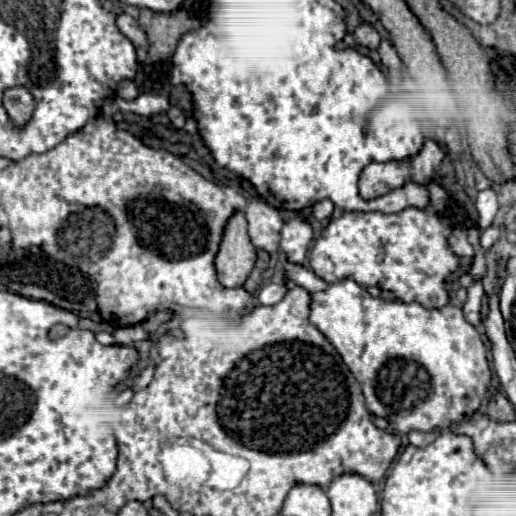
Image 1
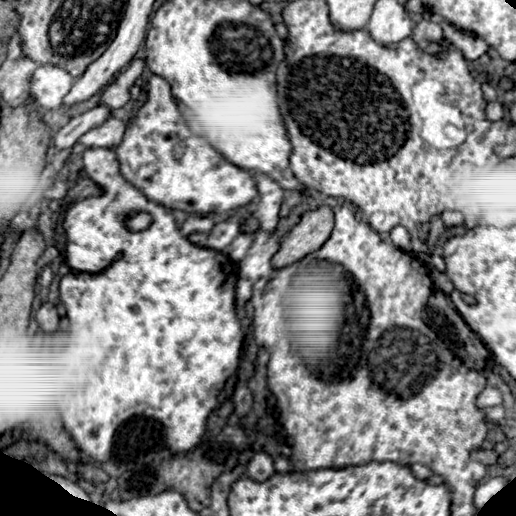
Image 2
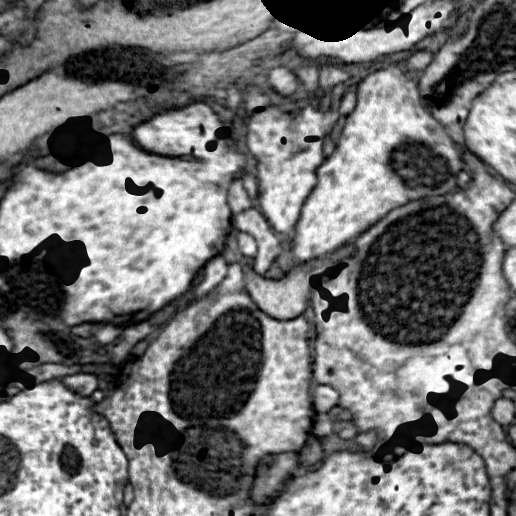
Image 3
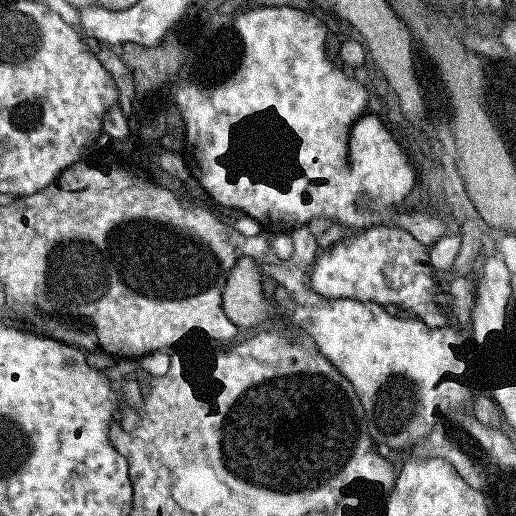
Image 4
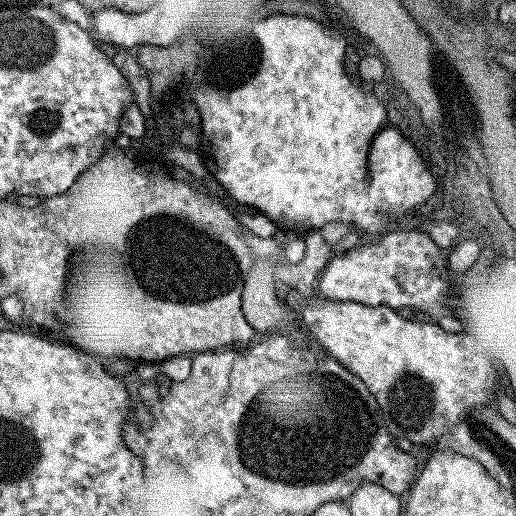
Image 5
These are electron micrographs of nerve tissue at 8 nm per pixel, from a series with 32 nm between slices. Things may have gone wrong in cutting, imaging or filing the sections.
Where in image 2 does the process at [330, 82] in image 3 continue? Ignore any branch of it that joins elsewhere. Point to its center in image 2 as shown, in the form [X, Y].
[116, 95]

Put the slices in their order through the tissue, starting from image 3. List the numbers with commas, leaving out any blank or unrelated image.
3, 5, 4, 2, 1

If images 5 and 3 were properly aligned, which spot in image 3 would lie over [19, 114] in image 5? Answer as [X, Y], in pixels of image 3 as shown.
[61, 480]

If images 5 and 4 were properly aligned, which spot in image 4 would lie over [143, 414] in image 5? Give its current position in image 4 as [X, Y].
[126, 411]

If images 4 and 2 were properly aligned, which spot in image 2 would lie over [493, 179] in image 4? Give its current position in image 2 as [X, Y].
[14, 157]

